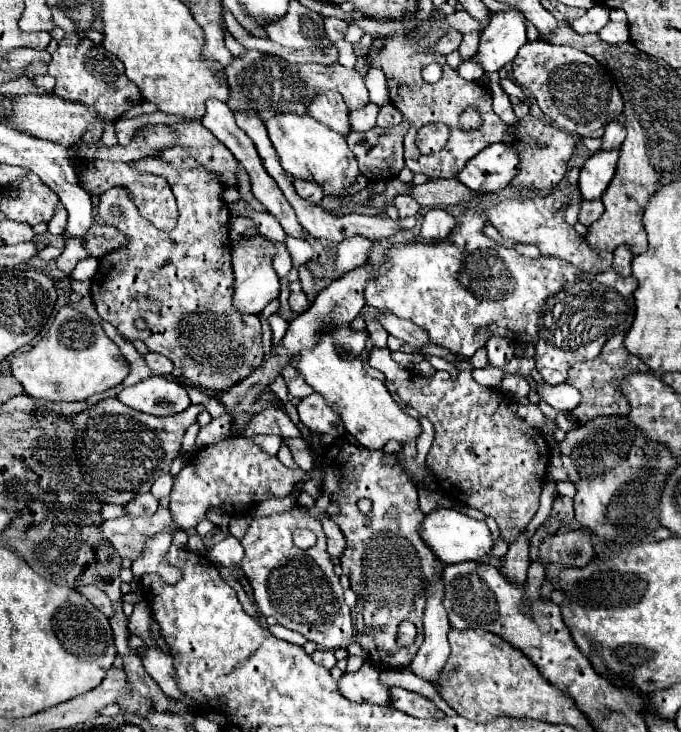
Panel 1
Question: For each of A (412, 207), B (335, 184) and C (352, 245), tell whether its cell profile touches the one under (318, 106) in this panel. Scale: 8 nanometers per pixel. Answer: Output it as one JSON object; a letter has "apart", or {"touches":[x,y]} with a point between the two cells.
{"A":"apart","B":{"touches":[325,125]},"C":"apart"}

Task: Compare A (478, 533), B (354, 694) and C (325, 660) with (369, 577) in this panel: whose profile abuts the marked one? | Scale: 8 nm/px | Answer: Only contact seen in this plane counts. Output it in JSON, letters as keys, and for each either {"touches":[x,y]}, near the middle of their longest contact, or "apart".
{"A":{"touches":[425,541]},"B":{"touches":[374,666]},"C":"apart"}

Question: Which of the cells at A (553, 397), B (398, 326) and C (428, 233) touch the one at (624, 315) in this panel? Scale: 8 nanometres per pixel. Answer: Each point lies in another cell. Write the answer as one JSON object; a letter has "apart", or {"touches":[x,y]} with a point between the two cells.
{"A":{"touches":[554,385]},"B":{"touches":[407,319]},"C":{"touches":[449,232]}}

